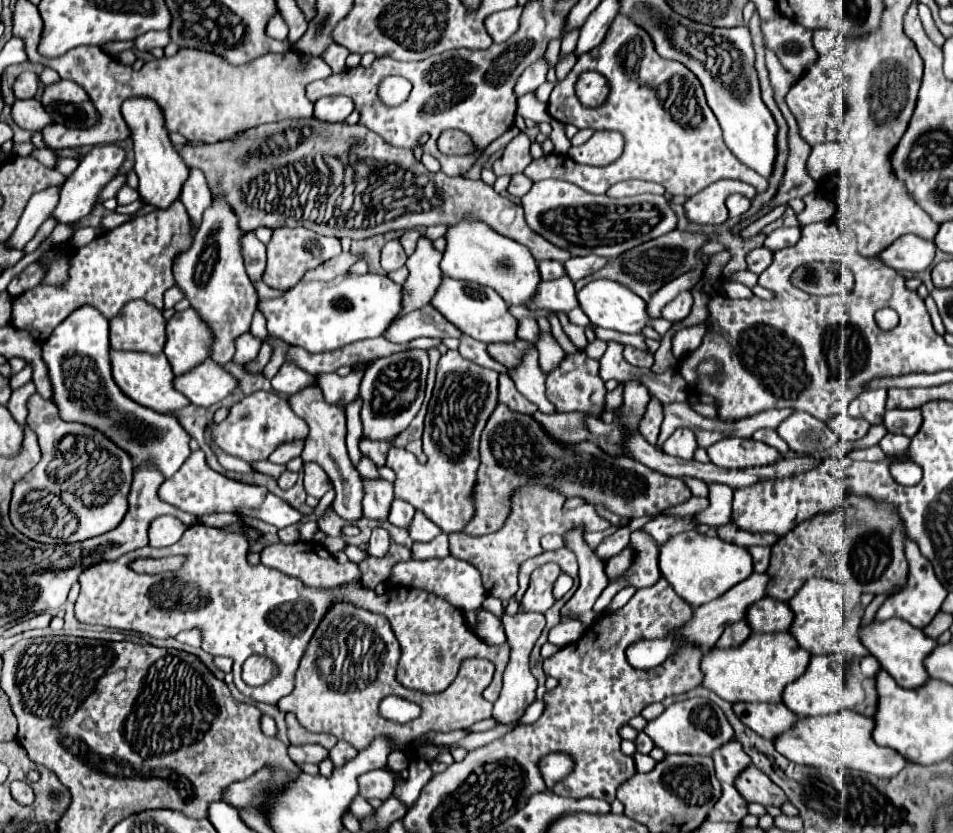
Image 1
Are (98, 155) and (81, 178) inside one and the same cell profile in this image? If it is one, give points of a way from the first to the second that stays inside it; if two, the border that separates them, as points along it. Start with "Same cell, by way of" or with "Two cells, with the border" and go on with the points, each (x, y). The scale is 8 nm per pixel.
Same cell, by way of (87, 166)

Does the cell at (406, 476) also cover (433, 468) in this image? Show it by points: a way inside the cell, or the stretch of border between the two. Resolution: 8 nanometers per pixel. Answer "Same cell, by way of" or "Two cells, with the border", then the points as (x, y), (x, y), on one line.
Same cell, by way of (419, 467)

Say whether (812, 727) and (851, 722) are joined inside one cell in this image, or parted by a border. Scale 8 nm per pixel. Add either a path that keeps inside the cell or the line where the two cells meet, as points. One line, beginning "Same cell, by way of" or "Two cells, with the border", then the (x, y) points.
Same cell, by way of (831, 723)

